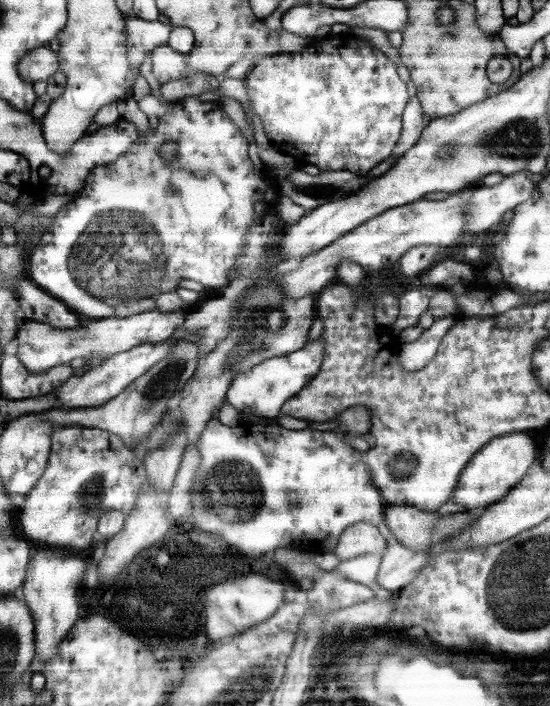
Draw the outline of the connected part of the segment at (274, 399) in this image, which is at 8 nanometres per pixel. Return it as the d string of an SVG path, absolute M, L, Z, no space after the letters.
M314 340L306 344L306 348L291 352L289 355L275 356L260 362L246 372L239 372L230 381L225 399L232 404L246 420L275 421L284 404L297 392L308 386L320 370L324 352L324 342Z

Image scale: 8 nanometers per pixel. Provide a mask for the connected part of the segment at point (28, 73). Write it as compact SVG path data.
M39 47L24 55L17 64L17 71L24 81L34 84L48 81L59 70L59 58L50 47Z

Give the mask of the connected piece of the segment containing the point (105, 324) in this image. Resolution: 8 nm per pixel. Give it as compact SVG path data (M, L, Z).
M188 309L170 313L163 313L158 310L146 311L137 315L127 316L126 318L110 317L108 319L98 319L96 322L90 322L73 329L61 329L52 327L49 324L26 320L19 326L16 338L14 338L14 341L17 343L17 357L27 368L28 372L40 374L41 372L48 372L51 368L60 364L69 364L68 362L72 362L74 358L86 359L89 356L93 356L93 354L97 354L97 356L112 356L119 352L126 352L141 344L159 343L170 339L172 336L177 336L179 328L185 322L184 310Z

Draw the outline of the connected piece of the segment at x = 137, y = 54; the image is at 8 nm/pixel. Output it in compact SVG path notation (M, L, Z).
M125 17L127 24L126 36L128 36L129 59L133 66L133 73L139 70L148 50L166 45L170 37L171 27L156 23L150 25L146 22L141 22L136 17Z

